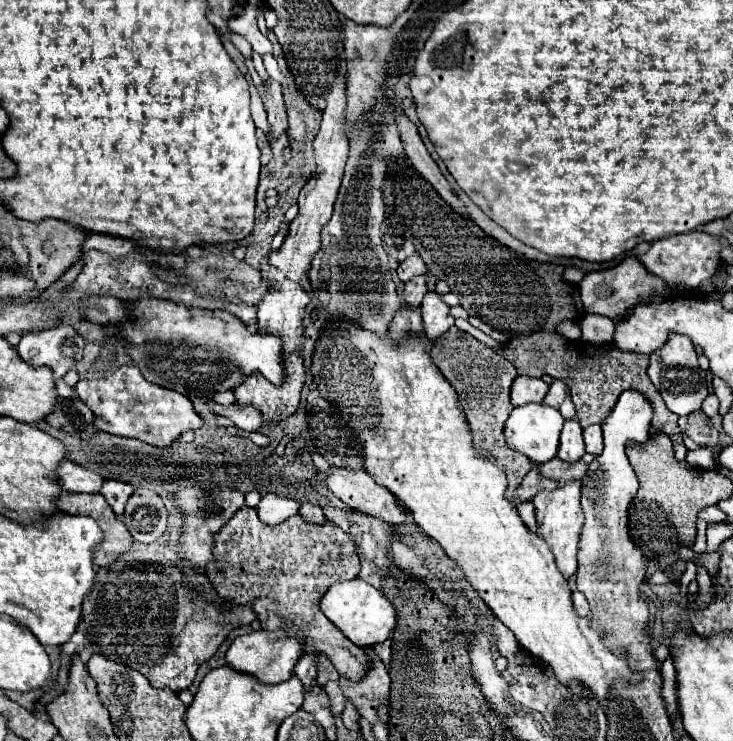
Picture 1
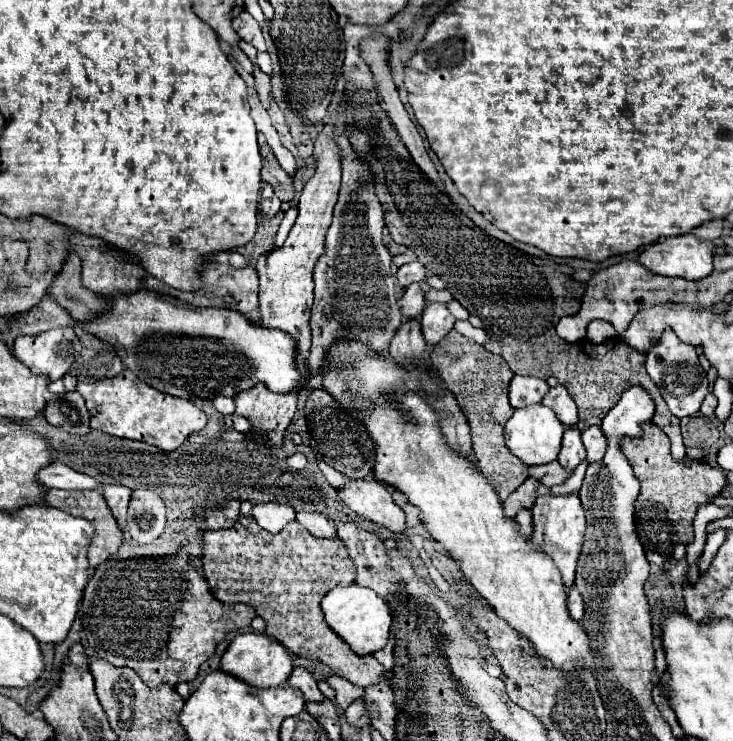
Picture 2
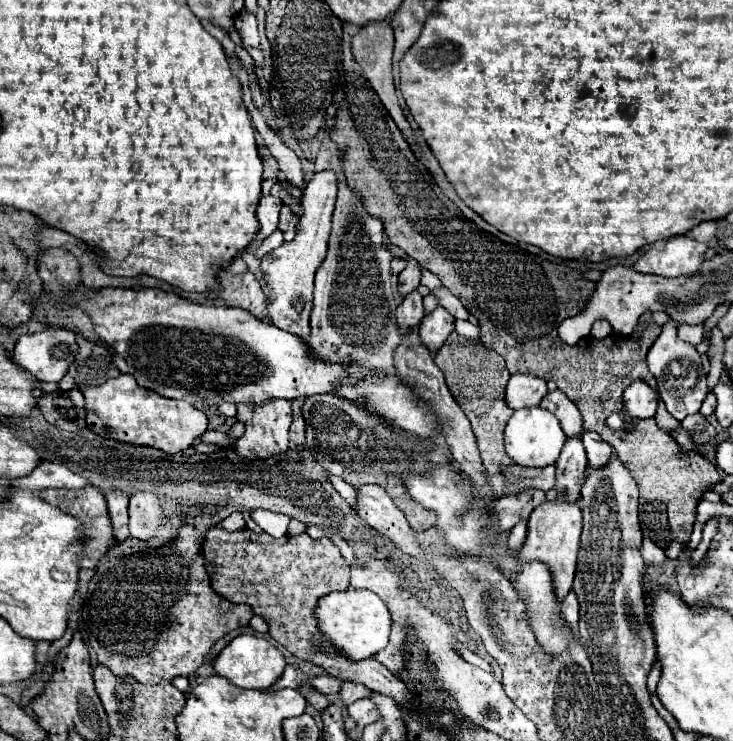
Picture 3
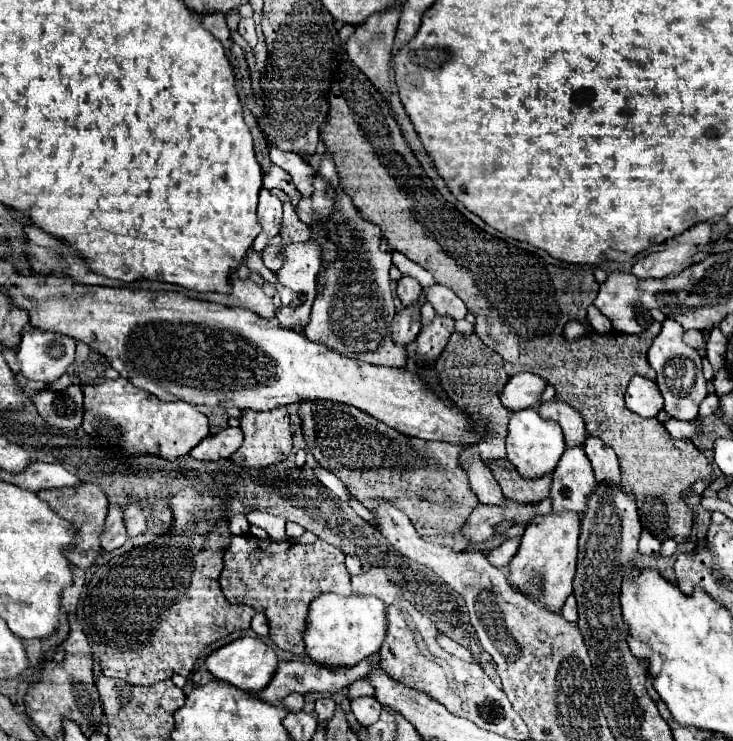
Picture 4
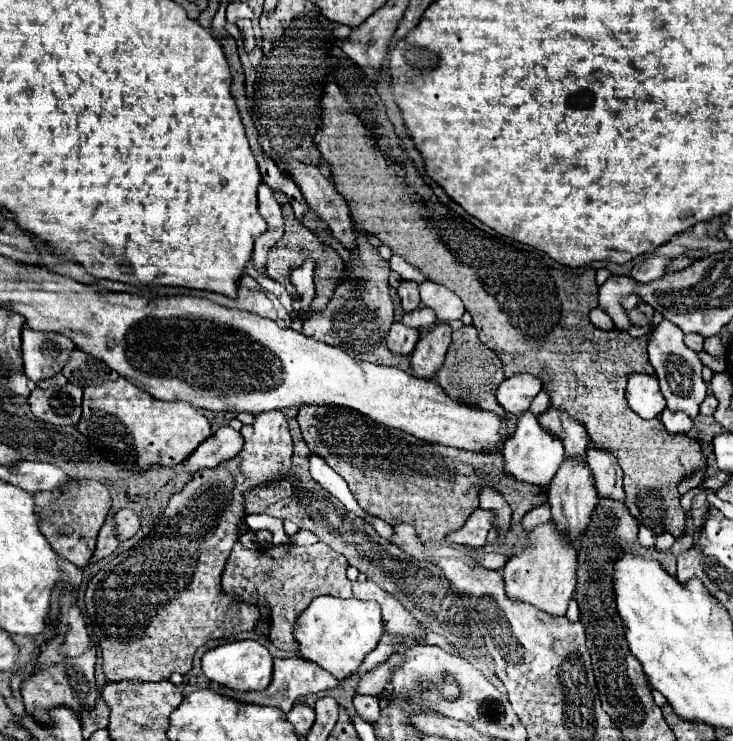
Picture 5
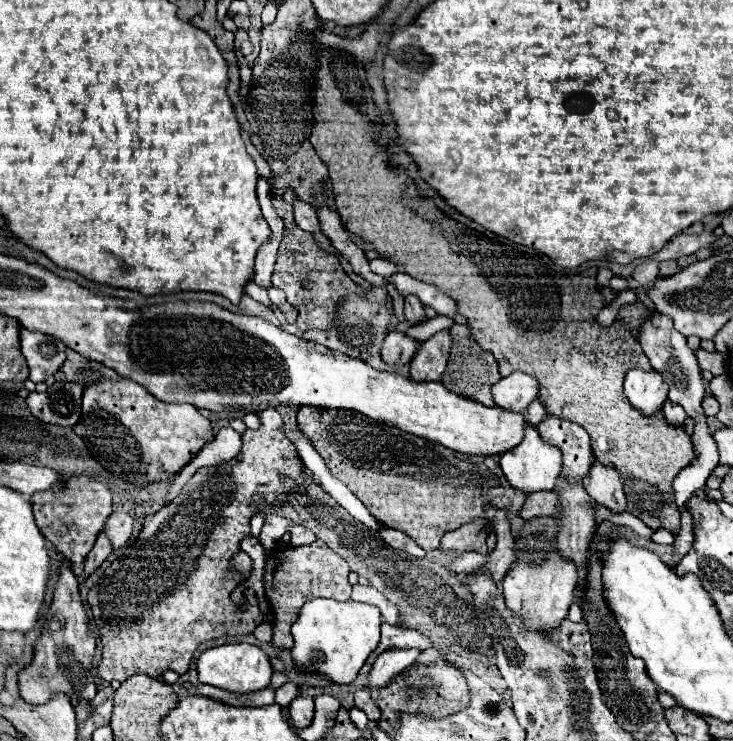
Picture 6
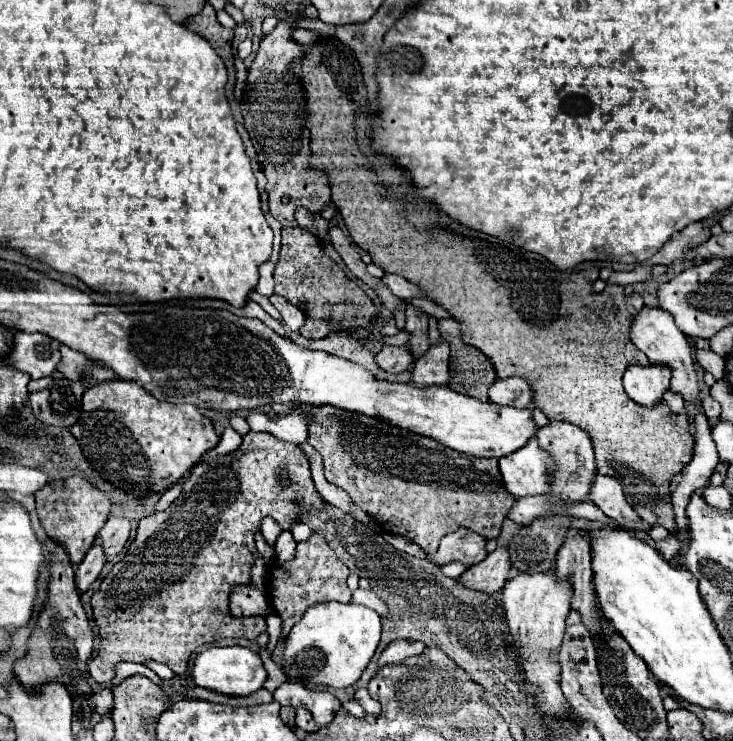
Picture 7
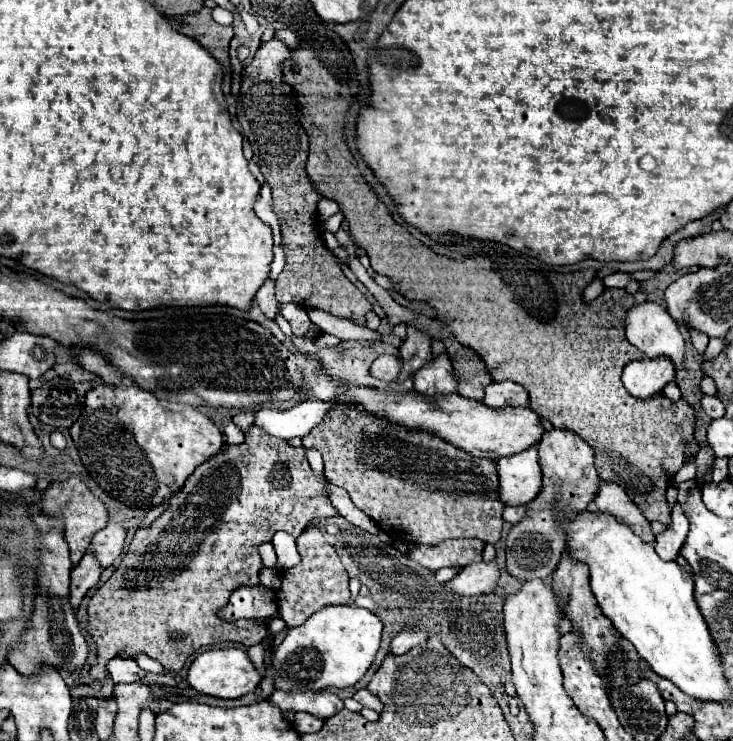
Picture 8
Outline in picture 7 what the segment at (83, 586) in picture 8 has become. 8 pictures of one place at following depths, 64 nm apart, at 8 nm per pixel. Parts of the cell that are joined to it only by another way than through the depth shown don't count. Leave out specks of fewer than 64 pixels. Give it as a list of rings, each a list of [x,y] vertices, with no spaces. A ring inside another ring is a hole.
[[[94,544],[88,554],[84,556],[84,560],[80,562],[78,570],[76,570],[76,592],[82,594],[90,588],[90,584],[96,582],[96,578],[100,576],[102,572],[102,566],[104,566],[106,558],[102,554],[102,548],[98,544]]]

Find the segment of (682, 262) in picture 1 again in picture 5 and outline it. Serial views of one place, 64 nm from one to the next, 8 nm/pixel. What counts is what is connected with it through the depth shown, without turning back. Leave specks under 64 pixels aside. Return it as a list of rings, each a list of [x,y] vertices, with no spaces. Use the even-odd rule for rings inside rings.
[[[652,256],[652,258],[646,258],[644,262],[640,262],[640,264],[636,264],[634,268],[632,268],[632,278],[636,280],[636,282],[644,282],[644,284],[648,284],[648,282],[652,282],[652,280],[656,280],[656,278],[660,278],[662,274],[664,274],[664,268],[666,268],[666,260],[664,258],[658,258],[658,256]]]

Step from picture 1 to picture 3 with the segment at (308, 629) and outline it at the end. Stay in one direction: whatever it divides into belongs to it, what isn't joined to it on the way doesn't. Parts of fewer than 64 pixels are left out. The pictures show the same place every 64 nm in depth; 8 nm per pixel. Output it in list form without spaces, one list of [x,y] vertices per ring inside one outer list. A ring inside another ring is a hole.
[[[210,528],[204,542],[204,556],[210,564],[208,570],[212,572],[210,578],[214,590],[234,604],[252,606],[252,610],[268,622],[268,634],[290,654],[322,666],[332,676],[368,684],[372,692],[390,696],[404,712],[418,712],[414,694],[410,694],[404,682],[388,672],[378,660],[366,658],[360,662],[352,662],[342,654],[338,656],[336,650],[314,652],[312,636],[318,634],[314,618],[316,602],[324,594],[334,590],[345,591],[350,586],[350,566],[342,558],[336,544],[332,544],[332,540],[314,540],[308,534],[286,534],[282,538],[272,538],[266,532],[256,534],[248,528],[238,532]]]

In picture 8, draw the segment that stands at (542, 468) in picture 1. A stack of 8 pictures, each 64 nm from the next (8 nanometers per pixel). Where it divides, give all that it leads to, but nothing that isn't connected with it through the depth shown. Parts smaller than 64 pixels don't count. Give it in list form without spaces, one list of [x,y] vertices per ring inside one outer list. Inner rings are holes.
[[[336,406],[302,442],[304,448],[316,448],[322,454],[326,480],[344,488],[354,506],[368,514],[394,542],[438,544],[446,538],[480,538],[482,542],[496,544],[501,538],[505,505],[498,498],[494,460],[476,458],[440,440],[436,434],[378,418],[360,406]]]

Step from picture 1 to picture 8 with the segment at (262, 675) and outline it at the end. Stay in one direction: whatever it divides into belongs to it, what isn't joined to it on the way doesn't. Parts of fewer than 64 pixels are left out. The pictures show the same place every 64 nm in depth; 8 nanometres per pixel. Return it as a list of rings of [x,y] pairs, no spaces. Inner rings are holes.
[[[226,648],[226,650],[206,650],[196,656],[192,662],[186,682],[190,688],[194,688],[200,694],[216,696],[216,698],[240,698],[248,692],[254,692],[260,684],[260,674],[248,660],[248,654],[244,648]]]

